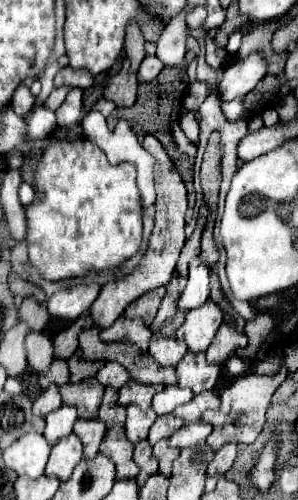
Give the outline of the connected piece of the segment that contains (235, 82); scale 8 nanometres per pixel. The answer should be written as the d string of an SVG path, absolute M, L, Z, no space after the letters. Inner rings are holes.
M252 54L244 60L232 62L218 84L218 94L222 102L232 102L234 98L244 98L262 78L266 76L266 62L260 54Z

